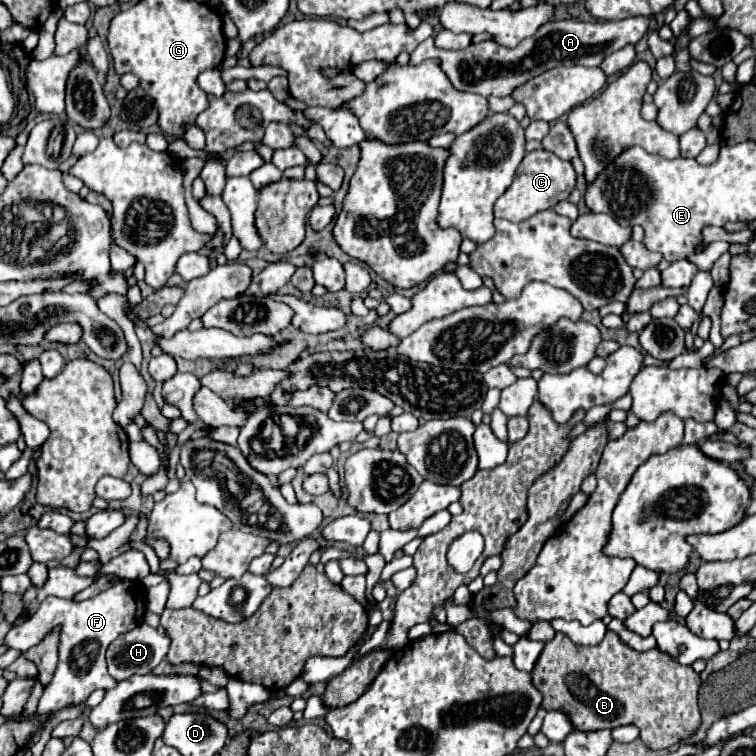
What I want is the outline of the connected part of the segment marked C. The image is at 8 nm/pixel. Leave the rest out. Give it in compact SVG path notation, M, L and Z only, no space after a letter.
M544 149L526 153L526 157L522 159L514 183L506 189L506 193L496 201L494 205L494 215L508 219L512 223L522 223L526 219L530 219L532 215L554 207L556 203L568 199L568 195L572 193L576 185L576 173L570 161L564 161L560 157L556 157L554 153L548 153Z

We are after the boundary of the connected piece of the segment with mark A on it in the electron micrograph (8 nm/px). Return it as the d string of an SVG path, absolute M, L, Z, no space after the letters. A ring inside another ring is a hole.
M628 17L622 21L596 21L596 23L582 23L582 21L550 21L542 25L532 37L524 39L518 47L508 49L496 45L494 41L482 41L476 45L466 47L464 51L444 51L436 49L432 37L422 41L410 53L410 65L420 65L426 59L440 59L440 69L446 73L450 83L458 91L478 93L482 97L506 97L512 93L514 87L526 83L528 79L544 73L546 69L560 67L560 65L586 65L598 67L606 55L620 51L626 45L636 45L650 29L648 17ZM464 61L464 71L462 71Z

